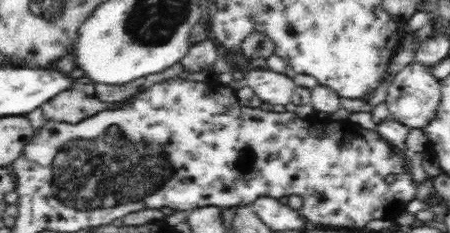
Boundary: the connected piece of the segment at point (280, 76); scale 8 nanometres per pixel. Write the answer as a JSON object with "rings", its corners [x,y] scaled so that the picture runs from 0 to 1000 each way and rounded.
{"rings":[[[598,292],[560,296],[542,313],[549,365],[580,421],[589,446],[624,446],[633,455],[649,438],[658,395],[651,339],[631,313],[616,313]]]}

